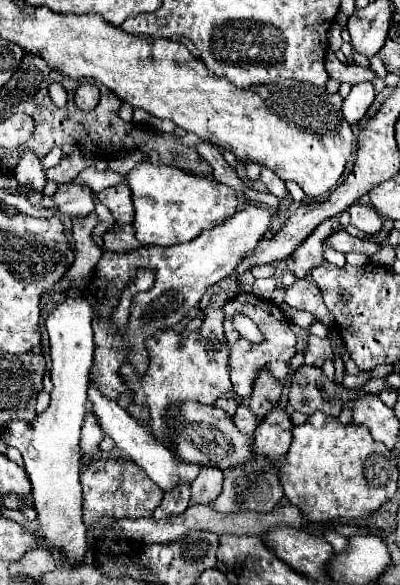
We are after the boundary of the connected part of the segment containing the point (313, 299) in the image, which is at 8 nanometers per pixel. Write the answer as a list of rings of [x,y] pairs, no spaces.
[[[298,278],[292,286],[286,288],[284,302],[288,306],[296,308],[296,310],[308,310],[308,312],[312,312],[326,326],[334,324],[334,316],[326,308],[326,304],[322,300],[322,294],[320,294],[320,288],[314,282],[306,280],[306,278]]]

